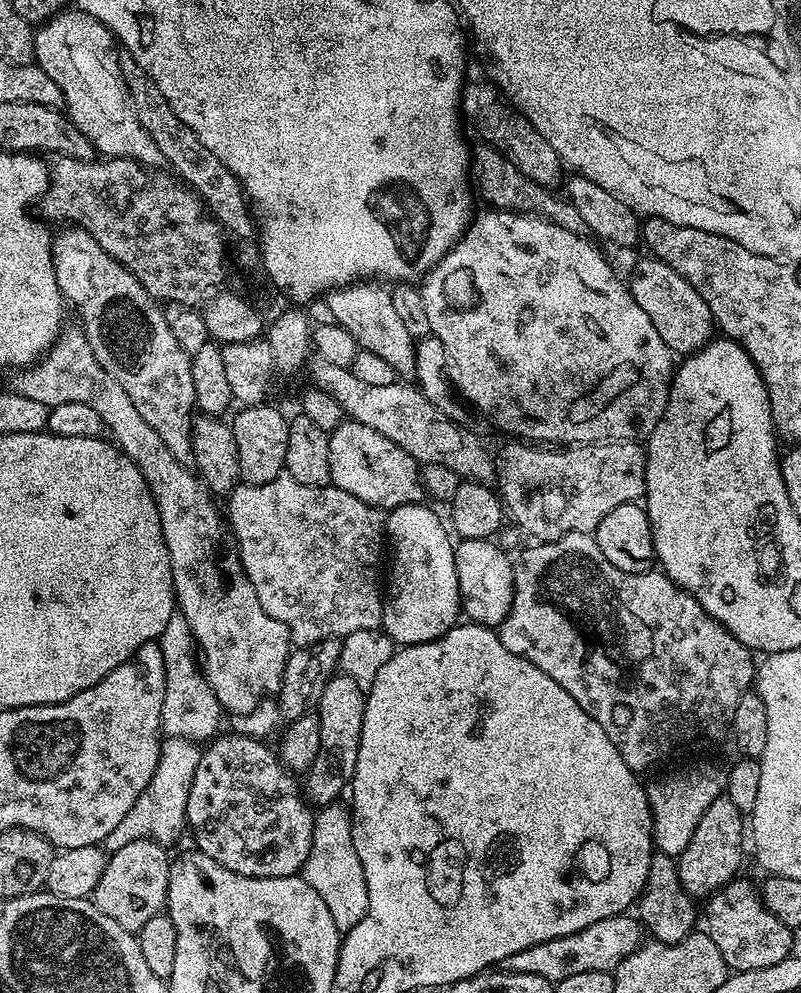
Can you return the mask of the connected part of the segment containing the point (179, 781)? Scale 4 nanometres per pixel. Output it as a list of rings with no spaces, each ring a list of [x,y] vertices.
[[[167,737],[160,746],[159,764],[154,777],[147,783],[147,788],[138,796],[126,817],[122,818],[114,830],[107,835],[103,847],[109,852],[117,852],[127,843],[149,839],[165,846],[172,845],[182,830],[187,827],[185,818],[186,801],[189,797],[190,784],[201,760],[201,749],[183,738]]]

